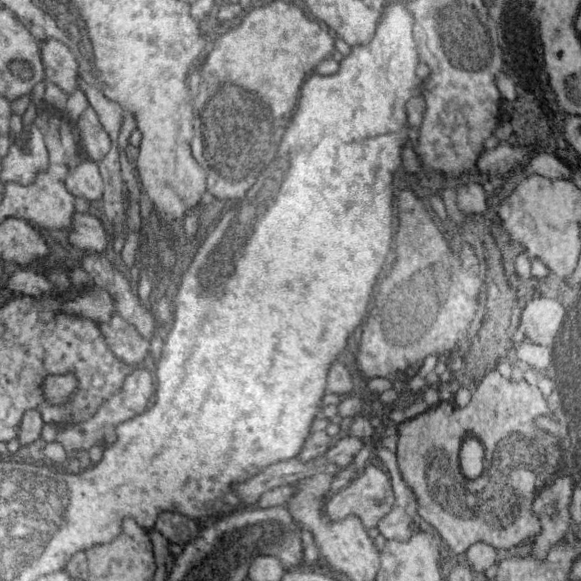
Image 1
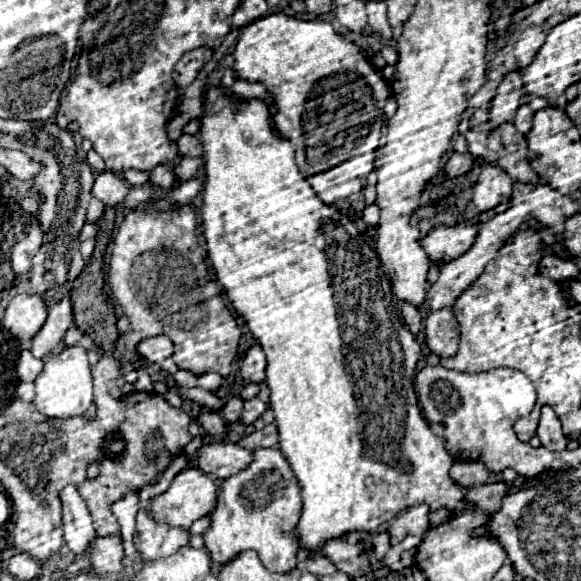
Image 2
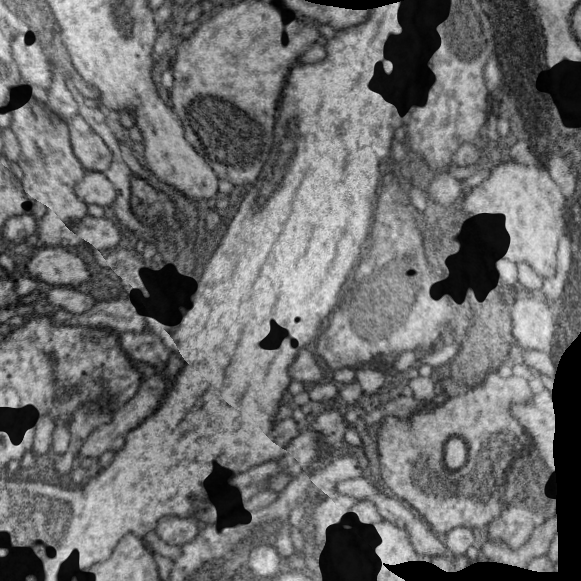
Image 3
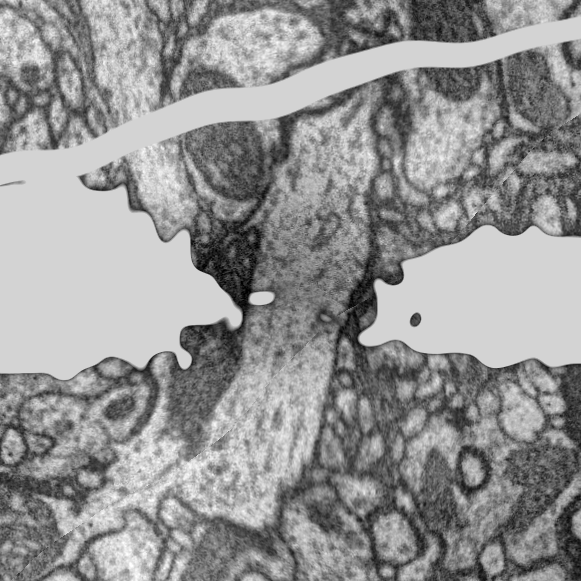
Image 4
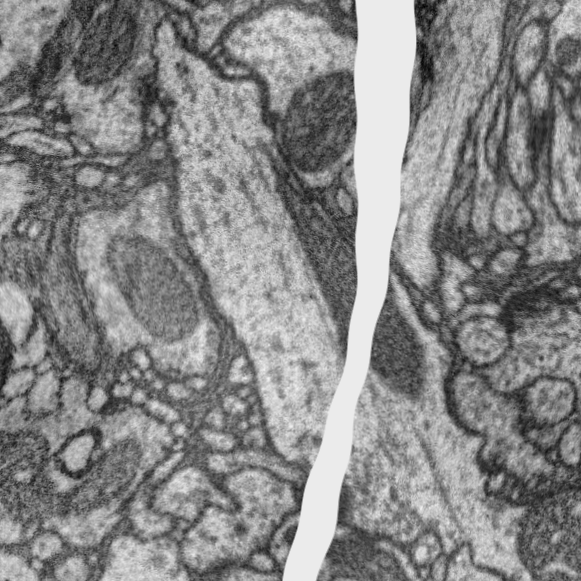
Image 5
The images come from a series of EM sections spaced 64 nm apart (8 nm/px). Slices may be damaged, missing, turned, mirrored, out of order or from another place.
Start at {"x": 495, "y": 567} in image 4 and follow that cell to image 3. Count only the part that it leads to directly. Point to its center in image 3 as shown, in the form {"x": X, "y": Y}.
{"x": 459, "y": 540}

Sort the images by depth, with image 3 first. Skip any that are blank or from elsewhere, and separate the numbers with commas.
3, 1, 5, 4, 2

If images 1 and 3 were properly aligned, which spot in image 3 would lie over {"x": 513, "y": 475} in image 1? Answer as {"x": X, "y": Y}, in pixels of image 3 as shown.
{"x": 500, "y": 462}

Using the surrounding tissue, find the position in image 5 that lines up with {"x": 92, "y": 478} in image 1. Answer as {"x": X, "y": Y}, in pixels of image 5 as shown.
{"x": 498, "y": 503}

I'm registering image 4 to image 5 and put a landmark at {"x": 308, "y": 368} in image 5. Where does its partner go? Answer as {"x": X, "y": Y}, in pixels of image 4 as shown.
{"x": 266, "y": 370}

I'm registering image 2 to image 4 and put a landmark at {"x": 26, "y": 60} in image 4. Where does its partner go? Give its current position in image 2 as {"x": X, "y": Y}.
{"x": 558, "y": 66}

